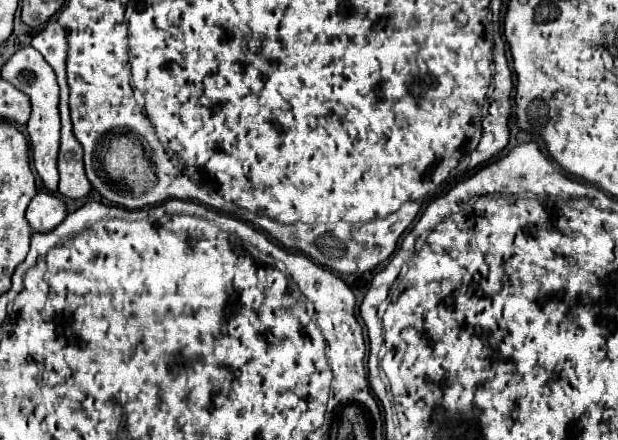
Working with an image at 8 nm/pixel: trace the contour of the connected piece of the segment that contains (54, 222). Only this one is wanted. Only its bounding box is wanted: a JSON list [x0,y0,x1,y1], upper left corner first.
[25,191,67,233]

